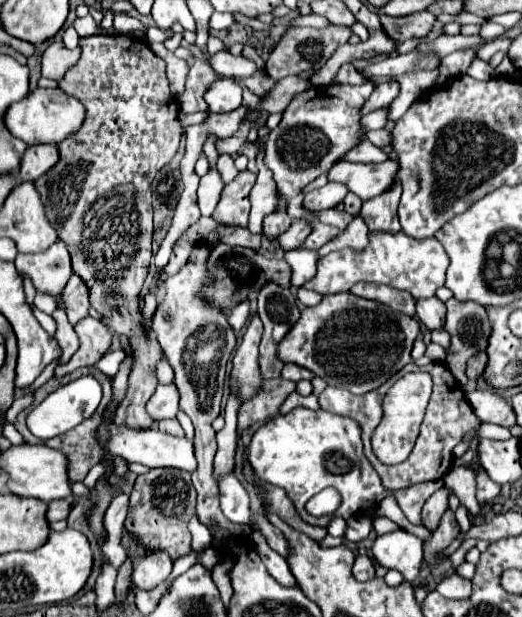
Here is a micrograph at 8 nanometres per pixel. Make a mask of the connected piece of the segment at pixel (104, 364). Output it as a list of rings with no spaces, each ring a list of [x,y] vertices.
[[[113,350],[113,352],[107,352],[99,362],[95,362],[93,368],[103,372],[106,376],[114,376],[119,370],[121,360],[123,360],[123,352]]]

